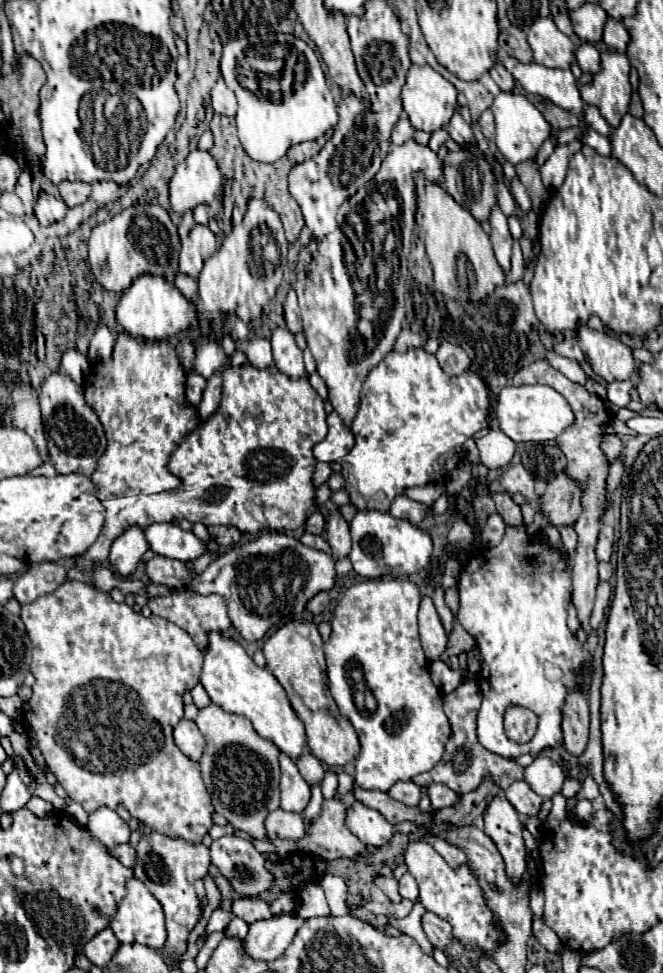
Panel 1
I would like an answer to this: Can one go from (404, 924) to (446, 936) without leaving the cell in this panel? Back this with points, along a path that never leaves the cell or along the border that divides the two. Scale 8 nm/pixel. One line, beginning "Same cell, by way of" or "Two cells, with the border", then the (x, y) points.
Two cells, with the border (427, 912), (422, 917), (422, 927), (424, 933), (426, 934), (426, 937), (430, 940), (430, 943), (432, 943), (432, 945), (434, 945), (435, 948)

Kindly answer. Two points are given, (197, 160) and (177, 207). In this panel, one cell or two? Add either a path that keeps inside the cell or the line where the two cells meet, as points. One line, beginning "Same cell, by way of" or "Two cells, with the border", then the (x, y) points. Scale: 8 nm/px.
Same cell, by way of (188, 184)

